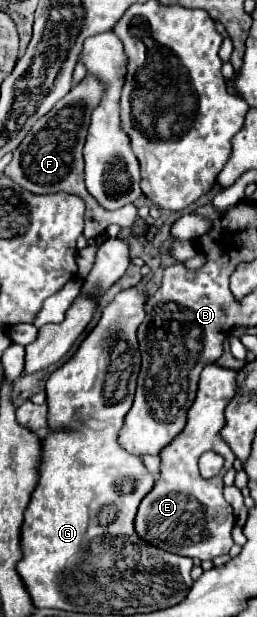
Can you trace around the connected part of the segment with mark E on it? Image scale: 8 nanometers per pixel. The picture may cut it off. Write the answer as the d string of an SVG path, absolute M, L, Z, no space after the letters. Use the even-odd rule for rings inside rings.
M216 363L202 369L196 401L188 411L188 423L184 431L160 453L160 479L156 481L154 489L142 499L136 515L138 535L160 549L204 561L226 555L234 545L230 535L234 527L234 513L222 497L222 477L232 467L236 457L230 451L228 443L222 439L220 431L224 427L224 409L236 395L236 375L238 371L220 367ZM204 451L216 451L226 459L224 469L212 479L204 479L198 471L198 457Z

